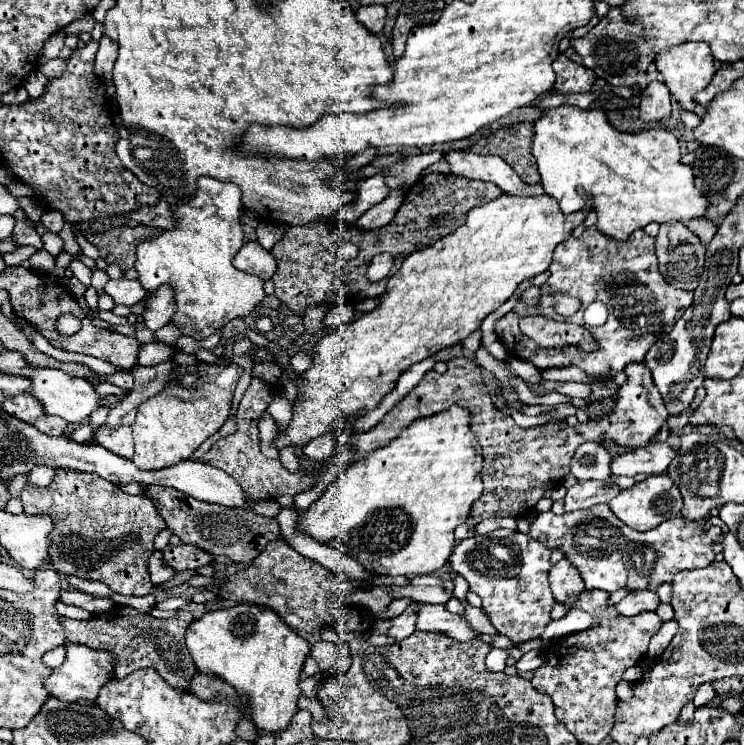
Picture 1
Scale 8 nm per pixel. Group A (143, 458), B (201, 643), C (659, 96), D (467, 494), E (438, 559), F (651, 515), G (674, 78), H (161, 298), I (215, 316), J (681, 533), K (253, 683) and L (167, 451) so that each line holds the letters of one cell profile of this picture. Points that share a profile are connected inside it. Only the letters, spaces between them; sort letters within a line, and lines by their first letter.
A L
B K
C
D E
F
G
H
I
J

